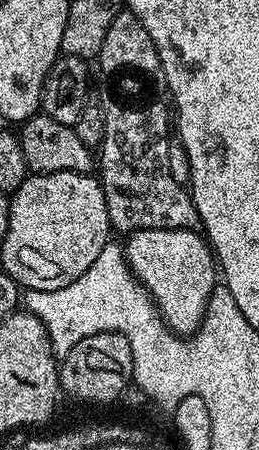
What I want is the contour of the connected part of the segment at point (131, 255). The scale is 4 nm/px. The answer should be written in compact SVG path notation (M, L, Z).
M193 228L135 230L124 241L123 253L129 270L149 293L166 325L181 336L196 331L210 296L219 286L219 267L208 242Z

